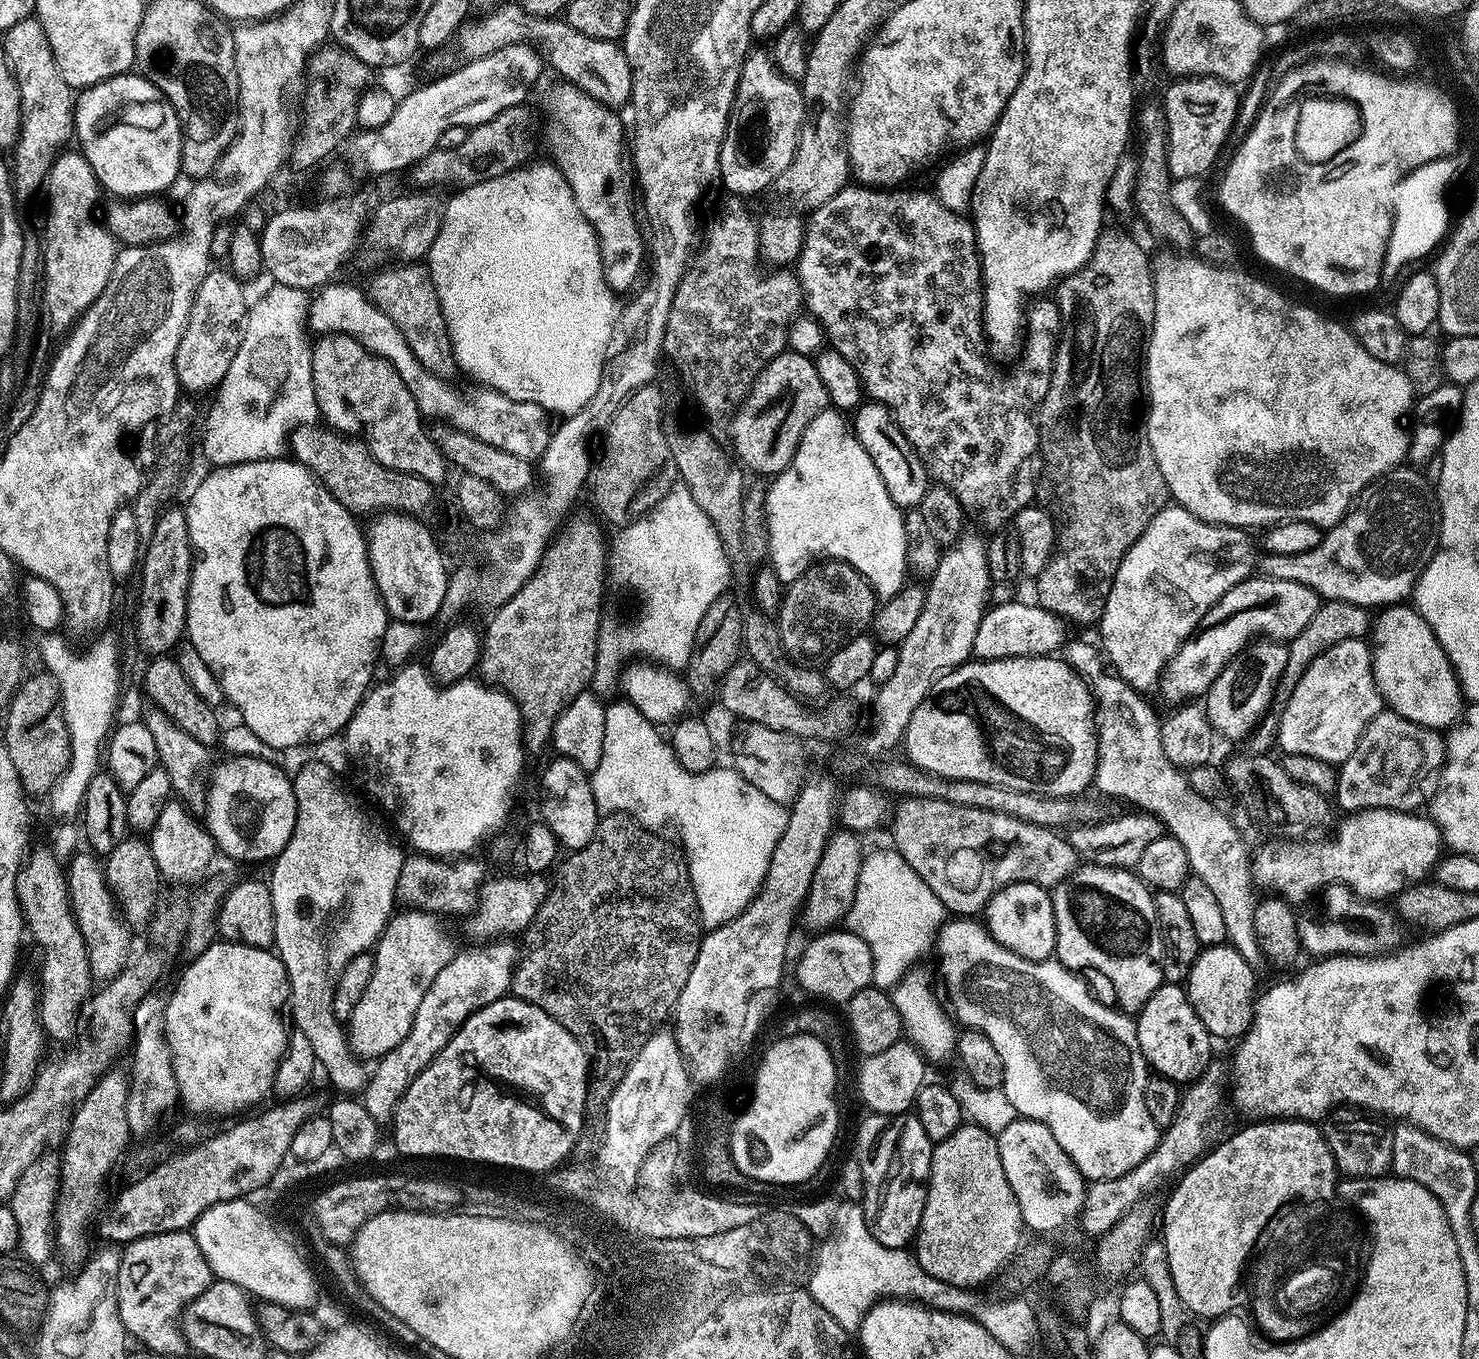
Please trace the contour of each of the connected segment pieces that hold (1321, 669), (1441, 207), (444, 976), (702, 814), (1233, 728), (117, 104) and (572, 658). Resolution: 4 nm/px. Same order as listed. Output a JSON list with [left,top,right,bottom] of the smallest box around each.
[[1278,639,1382,766],[1381,156,1462,281],[362,938,518,1122],[590,703,788,930],[1206,642,1288,740],[74,74,181,198],[478,519,606,730]]

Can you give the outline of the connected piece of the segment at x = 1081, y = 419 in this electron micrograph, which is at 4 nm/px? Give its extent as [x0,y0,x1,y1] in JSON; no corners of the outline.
[1035,231,1169,625]

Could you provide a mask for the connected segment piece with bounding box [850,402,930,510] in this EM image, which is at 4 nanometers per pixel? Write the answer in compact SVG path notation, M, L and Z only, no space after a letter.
M875 402L861 403L851 417L850 427L858 438L862 450L870 454L870 462L874 462L874 470L882 478L886 486L886 494L898 505L901 510L919 509L925 494L930 489L930 477L924 471L924 463L918 458L904 437L904 430L897 426L886 406Z

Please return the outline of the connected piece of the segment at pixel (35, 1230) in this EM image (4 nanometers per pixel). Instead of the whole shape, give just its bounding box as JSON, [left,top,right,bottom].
[10,1150,60,1264]

